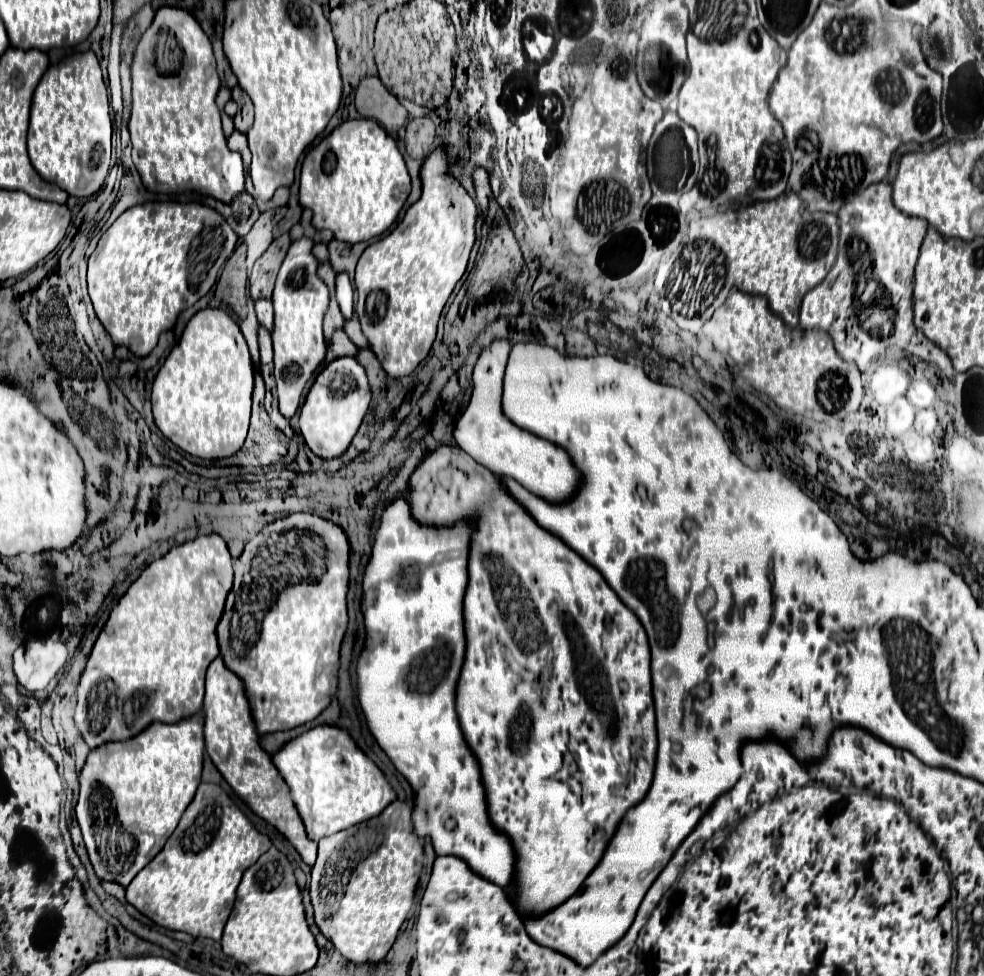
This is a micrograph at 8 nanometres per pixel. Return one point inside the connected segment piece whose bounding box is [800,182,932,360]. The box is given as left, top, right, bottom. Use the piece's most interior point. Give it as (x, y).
(875, 236)

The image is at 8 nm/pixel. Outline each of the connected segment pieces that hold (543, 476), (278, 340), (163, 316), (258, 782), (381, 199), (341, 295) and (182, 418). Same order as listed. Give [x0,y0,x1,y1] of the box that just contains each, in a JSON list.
[[452,338,582,504],[271,236,328,418],[88,202,215,358],[204,658,316,866],[300,118,410,242],[336,272,354,318],[150,308,252,460]]

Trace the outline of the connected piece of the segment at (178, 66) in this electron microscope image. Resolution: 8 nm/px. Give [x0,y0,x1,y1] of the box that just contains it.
[132,8,246,204]

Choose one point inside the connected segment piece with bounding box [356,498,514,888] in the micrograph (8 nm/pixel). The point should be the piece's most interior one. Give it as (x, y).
(413, 585)

